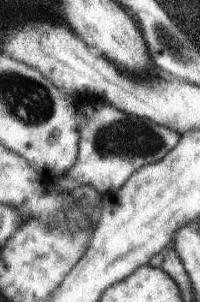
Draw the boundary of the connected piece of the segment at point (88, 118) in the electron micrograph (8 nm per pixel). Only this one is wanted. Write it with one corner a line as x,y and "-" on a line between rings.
81,104
79,106
81,116
79,116
79,132
81,132
81,142
79,142
79,156
75,164
69,168
65,176
59,176
51,184
45,184
45,190
57,190
61,194
71,194
73,190
81,186
91,186
97,192
109,194
115,192
125,184
125,180
137,172
139,168
159,162
169,150
179,144
181,134
175,130
169,130
165,126
159,126
151,120
127,116
125,112
113,108
113,106
103,106
103,104

